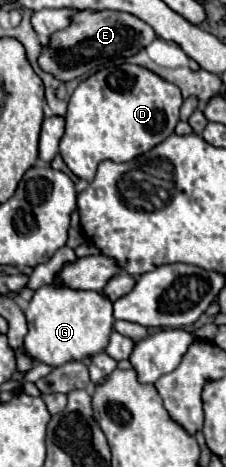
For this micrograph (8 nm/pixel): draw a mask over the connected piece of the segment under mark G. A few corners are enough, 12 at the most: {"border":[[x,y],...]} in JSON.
{"border":[[35,290],[25,350],[47,366],[105,350],[111,300]]}

